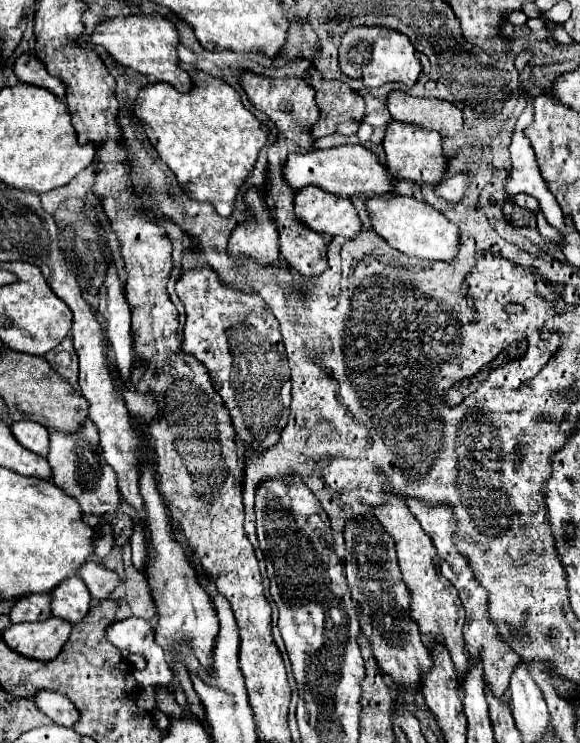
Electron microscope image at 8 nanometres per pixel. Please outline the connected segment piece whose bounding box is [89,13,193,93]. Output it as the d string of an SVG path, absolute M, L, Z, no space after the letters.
M159 13L115 17L115 19L103 21L99 25L99 29L89 37L89 41L95 45L103 45L117 63L121 63L129 69L135 69L149 77L155 77L157 81L171 83L175 89L185 91L185 93L189 89L193 89L193 81L191 81L189 73L179 67L177 47L181 41L179 41L179 31L169 21L169 17L163 17Z

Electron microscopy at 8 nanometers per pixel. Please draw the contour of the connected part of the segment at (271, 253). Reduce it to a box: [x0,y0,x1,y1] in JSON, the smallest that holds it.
[229,189,279,263]

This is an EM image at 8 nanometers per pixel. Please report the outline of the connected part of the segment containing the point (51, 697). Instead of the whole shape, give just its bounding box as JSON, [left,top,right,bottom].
[33,691,79,727]

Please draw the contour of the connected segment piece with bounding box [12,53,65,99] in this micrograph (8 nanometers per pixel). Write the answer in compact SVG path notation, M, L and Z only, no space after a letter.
M23 53L23 55L19 55L15 59L12 70L19 81L45 87L45 89L53 91L59 99L65 99L65 85L57 77L51 77L47 73L41 59L37 59L37 57L29 55L29 53Z

